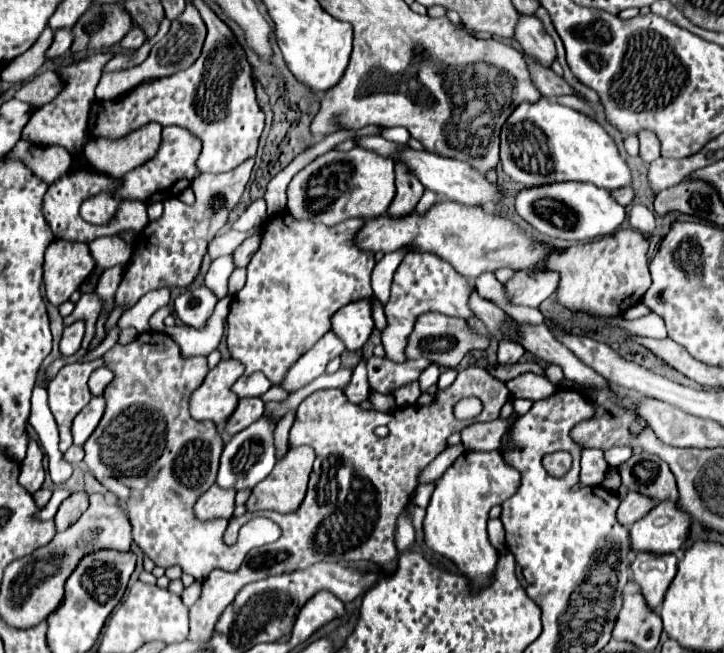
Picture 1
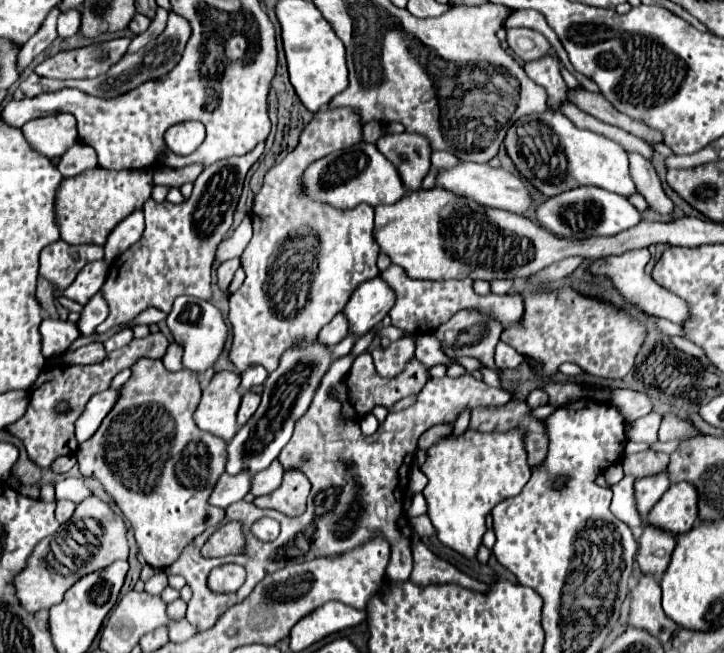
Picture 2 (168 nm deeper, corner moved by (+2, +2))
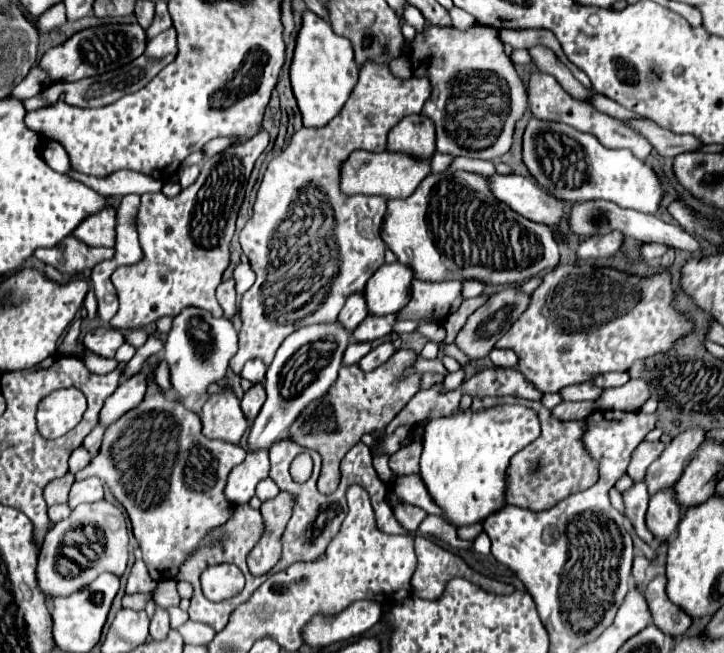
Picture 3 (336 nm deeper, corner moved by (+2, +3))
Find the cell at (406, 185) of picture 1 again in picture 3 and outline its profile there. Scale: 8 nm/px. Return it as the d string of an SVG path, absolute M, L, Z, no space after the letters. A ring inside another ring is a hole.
M413 113L403 117L389 133L389 151L403 151L415 157L431 157L435 153L435 125L429 117Z

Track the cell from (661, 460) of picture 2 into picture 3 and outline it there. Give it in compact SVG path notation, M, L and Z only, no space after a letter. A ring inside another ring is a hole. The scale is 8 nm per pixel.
M643 441L637 451L633 453L633 459L631 459L631 465L629 465L629 471L627 475L633 479L633 481L643 481L645 479L645 473L647 473L647 467L661 455L661 451L665 449L665 445L661 441Z

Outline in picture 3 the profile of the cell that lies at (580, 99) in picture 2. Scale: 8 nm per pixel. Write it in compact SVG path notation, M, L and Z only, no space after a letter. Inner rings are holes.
M643 119L643 121L625 121L629 127L637 129L643 137L649 139L649 143L653 145L653 149L663 155L663 157L675 157L679 153L687 153L687 151L697 151L699 147L699 141L695 141L695 137L691 135L677 135L677 133L671 133L659 125L655 125L653 121L649 119Z

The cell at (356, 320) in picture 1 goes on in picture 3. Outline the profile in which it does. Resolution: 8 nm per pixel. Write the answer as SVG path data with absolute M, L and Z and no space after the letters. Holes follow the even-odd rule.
M399 261L385 263L365 285L365 301L371 315L389 315L401 311L411 297L415 271Z

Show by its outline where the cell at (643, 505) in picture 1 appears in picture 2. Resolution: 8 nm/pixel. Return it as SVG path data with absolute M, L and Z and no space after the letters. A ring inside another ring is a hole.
M667 472L657 474L657 476L649 476L649 478L641 478L635 482L635 502L637 502L637 510L641 514L641 518L645 518L649 514L649 510L657 504L657 500L663 496L663 492L671 486Z

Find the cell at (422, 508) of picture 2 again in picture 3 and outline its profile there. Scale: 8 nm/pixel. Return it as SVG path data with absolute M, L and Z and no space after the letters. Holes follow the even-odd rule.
M399 503L395 509L395 519L399 521L399 525L403 525L403 529L415 533L417 527L421 525L421 521L427 517L427 513L415 505L407 505L407 503Z

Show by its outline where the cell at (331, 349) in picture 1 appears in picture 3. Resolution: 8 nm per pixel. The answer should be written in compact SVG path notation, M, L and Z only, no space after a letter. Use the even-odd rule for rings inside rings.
M359 291L359 293L353 293L353 295L345 301L343 311L339 313L339 323L341 323L345 329L353 331L367 315L369 315L369 313L367 313L367 305L365 305L365 301L363 301L363 291Z

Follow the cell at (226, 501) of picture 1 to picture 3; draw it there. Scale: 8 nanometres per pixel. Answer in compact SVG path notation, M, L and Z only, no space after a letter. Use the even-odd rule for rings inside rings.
M259 449L259 453L249 453L241 465L237 465L227 479L225 495L231 503L241 505L249 503L255 495L255 487L261 479L269 475L269 455L267 449Z

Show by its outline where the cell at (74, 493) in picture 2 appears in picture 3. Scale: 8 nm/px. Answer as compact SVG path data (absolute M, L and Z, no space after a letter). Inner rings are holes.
M89 477L85 481L73 483L69 493L69 507L75 509L81 503L95 503L103 499L103 483L97 477Z

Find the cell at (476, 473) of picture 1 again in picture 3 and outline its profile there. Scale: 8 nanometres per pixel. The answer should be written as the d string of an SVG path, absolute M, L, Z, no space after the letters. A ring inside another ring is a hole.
M495 405L481 411L457 409L425 425L421 479L455 527L479 523L505 505L505 469L509 459L537 437L539 417L523 405Z

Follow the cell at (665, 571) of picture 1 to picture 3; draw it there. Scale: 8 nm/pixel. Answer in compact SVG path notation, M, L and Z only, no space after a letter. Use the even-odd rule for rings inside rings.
M673 487L659 491L651 497L647 509L647 527L661 543L667 541L681 521L681 505L675 499Z

